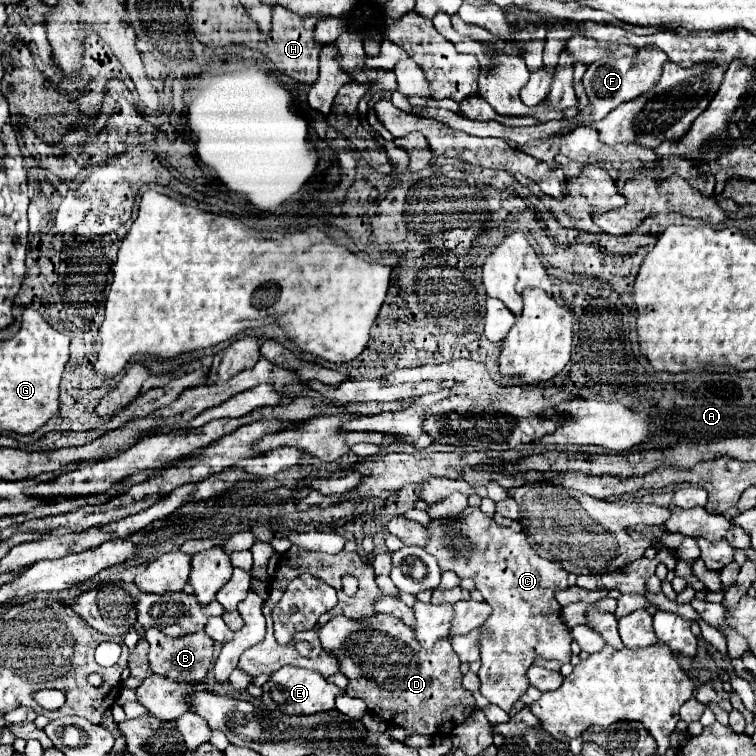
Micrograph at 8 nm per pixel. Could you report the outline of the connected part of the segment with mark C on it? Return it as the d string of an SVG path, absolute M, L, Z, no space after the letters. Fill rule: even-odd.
M474 508L466 514L466 518L458 520L432 520L428 526L430 542L426 546L426 552L432 554L438 560L440 570L450 570L458 578L470 578L474 580L476 588L482 592L484 600L492 606L492 616L484 622L486 636L480 640L480 660L482 668L478 672L482 688L480 692L488 698L490 704L500 706L504 712L510 712L514 702L526 692L528 684L528 668L534 664L534 658L540 656L544 660L558 660L562 664L570 662L572 650L572 634L570 628L562 622L562 608L554 598L556 590L568 588L568 572L562 568L560 562L546 560L536 554L536 550L526 542L524 532L514 532L510 528L498 526L492 518L484 516L480 508Z

